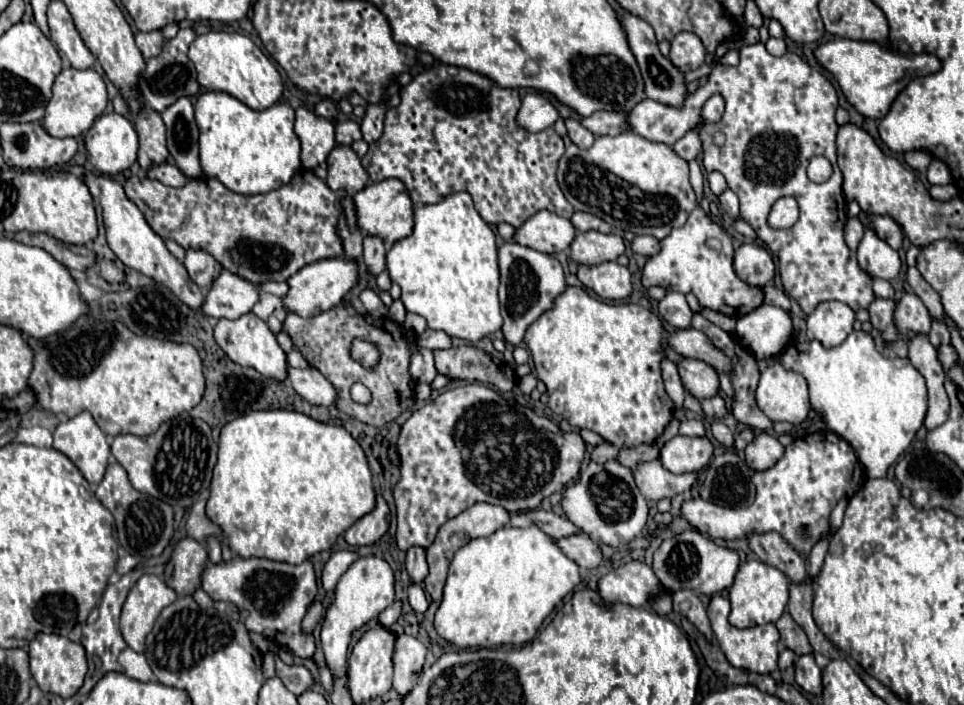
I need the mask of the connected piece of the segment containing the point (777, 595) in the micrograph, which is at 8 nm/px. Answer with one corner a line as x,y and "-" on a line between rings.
751,559
751,561
745,561
739,567
735,581
729,589
729,601
731,601
729,621
735,627
745,629
745,627
751,627
751,625
775,623
781,617
781,613
785,611
785,605
789,601
789,581
773,565
767,565
759,559

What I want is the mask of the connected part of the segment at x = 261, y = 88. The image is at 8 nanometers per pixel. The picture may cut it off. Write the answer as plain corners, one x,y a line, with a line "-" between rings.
225,31
199,35
189,47
189,59
197,69
197,81
201,87
231,93
235,99
243,101
251,109
267,109
275,105
283,95
283,81
279,71
265,57
265,53
245,35

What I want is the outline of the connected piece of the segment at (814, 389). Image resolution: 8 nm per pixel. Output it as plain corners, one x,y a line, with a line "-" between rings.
853,331
843,345
825,349
819,341
791,343
779,357
781,365
789,371
801,373
809,385
809,397
813,409
823,417
825,425
839,433
855,449
859,461
863,463
867,477
885,477
887,467
909,447
917,429
923,425
927,411
927,387
921,373
909,363
909,359
885,359
873,343
873,337
863,331

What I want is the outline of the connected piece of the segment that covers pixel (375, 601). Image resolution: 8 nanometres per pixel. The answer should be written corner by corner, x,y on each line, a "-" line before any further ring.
373,555
359,557
339,579
335,601
327,609
327,619
322,623
320,633
320,647
325,653
327,667
331,669
333,677
343,677
347,673
347,645
351,641
351,631
371,619
377,619
377,615
395,601
393,581
393,569
389,567
389,563

